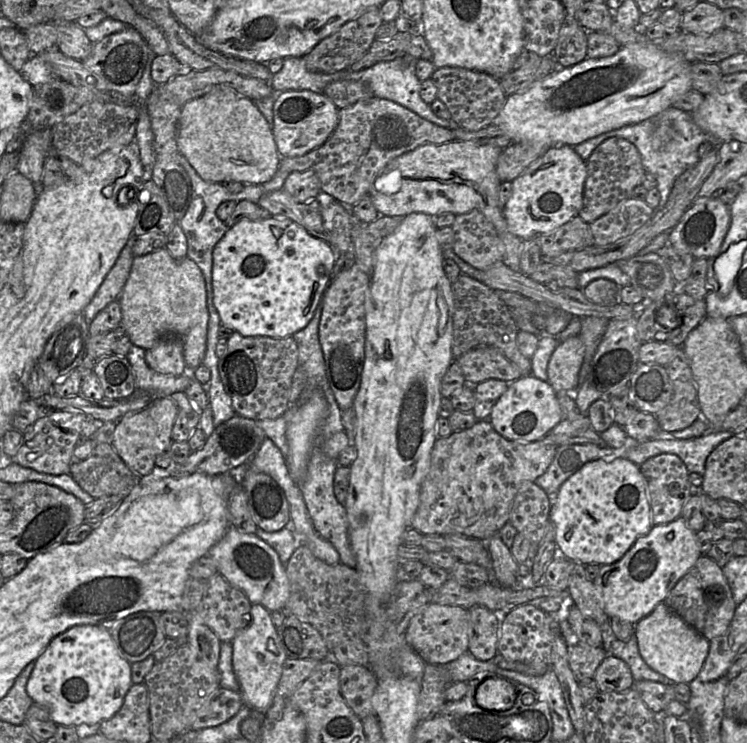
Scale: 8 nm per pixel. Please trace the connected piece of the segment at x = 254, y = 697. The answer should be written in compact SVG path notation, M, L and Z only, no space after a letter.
M252 604L250 614L249 626L238 631L231 641L233 672L240 684L245 706L266 712L272 705L287 656L272 623L271 612L260 604Z

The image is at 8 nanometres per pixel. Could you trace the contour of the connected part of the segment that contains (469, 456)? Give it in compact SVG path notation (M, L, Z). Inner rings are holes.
M488 419L478 420L471 428L437 438L433 446L429 471L422 483L420 502L411 528L421 534L459 534L488 541L508 522L514 500L523 485L530 485L551 464L558 445L550 436L532 442L510 441L498 434Z

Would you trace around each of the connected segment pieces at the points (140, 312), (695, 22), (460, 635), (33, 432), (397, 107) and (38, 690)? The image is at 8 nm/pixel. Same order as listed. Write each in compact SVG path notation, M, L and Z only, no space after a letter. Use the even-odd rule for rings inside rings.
M166 248L134 257L118 302L122 311L121 326L133 345L146 351L164 335L173 334L183 342L187 369L195 370L202 365L207 347L209 313L203 274L194 261L187 256L175 259Z
M701 1L692 10L683 13L683 31L712 34L724 27L724 11L711 3Z
M428 603L411 619L405 639L427 664L447 664L468 651L469 612L460 606Z
M52 411L38 419L32 428L23 434L17 454L11 457L12 463L44 474L69 474L74 449L81 441L82 424L87 419L92 418L63 411Z
M373 96L339 110L338 125L323 145L303 156L280 156L279 169L291 172L315 172L321 183L321 194L328 194L344 205L352 207L363 197L369 196L371 185L377 174L396 157L424 144L443 144L453 140L455 140L454 129L440 127L398 103Z
M76 625L54 637L38 656L26 691L34 704L48 710L55 724L77 727L112 718L132 684L131 663L119 655L110 630Z

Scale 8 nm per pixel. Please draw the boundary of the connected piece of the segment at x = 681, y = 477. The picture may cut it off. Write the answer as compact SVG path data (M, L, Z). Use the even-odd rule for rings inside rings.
M659 454L642 463L640 472L645 480L652 525L666 524L681 516L682 508L691 496L689 472L682 460L673 454Z

